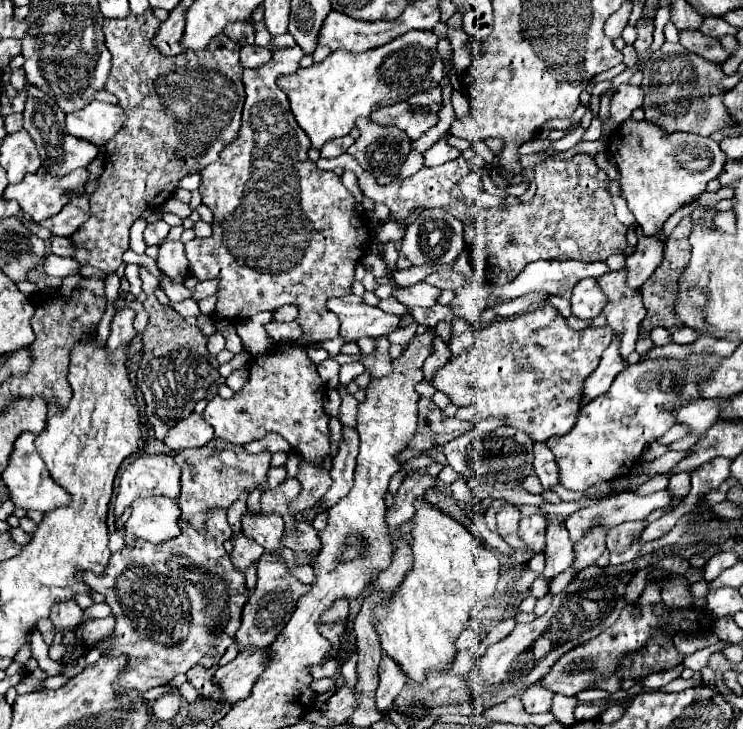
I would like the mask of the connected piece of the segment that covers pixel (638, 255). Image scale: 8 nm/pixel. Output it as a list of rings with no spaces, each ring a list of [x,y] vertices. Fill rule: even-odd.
[[[639,235],[639,243],[633,255],[627,257],[627,287],[639,289],[663,261],[663,243],[659,237]]]

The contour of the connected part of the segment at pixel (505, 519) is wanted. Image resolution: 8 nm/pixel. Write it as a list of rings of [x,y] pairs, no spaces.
[[[513,503],[503,505],[499,511],[499,533],[517,531],[517,521],[519,521],[519,513],[515,511],[515,505]]]

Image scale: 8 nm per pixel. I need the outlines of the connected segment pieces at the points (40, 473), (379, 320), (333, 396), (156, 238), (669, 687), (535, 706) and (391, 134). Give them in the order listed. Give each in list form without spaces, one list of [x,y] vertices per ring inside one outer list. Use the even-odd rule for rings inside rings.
[[[25,431],[23,435],[19,435],[19,439],[15,441],[15,451],[11,455],[11,463],[7,467],[7,471],[3,473],[3,481],[11,491],[11,499],[15,503],[15,507],[23,507],[23,509],[37,509],[37,511],[53,511],[55,507],[63,507],[67,503],[71,503],[71,495],[53,481],[53,477],[49,475],[41,455],[35,449],[35,435]]]
[[[357,295],[333,297],[327,301],[327,309],[341,319],[339,333],[345,337],[345,341],[389,335],[399,327],[397,315],[385,313],[379,307],[371,307]]]
[[[335,389],[327,391],[327,397],[325,397],[325,411],[331,415],[331,417],[339,418],[341,406],[341,398]]]
[[[159,219],[159,221],[147,225],[143,237],[145,237],[147,245],[159,245],[167,237],[167,233],[169,233],[169,225],[163,219]]]
[[[679,677],[668,683],[666,686],[660,688],[660,691],[681,692],[685,689],[688,689],[689,687],[694,687],[696,683],[697,681],[694,681],[693,679],[684,680],[681,677]]]
[[[535,685],[531,689],[527,689],[523,695],[521,695],[521,701],[523,701],[523,707],[527,713],[547,713],[551,711],[551,691]]]
[[[359,119],[357,127],[361,129],[361,137],[349,147],[347,153],[353,155],[373,177],[395,177],[411,151],[407,135],[403,135],[397,127],[379,127],[369,119]]]

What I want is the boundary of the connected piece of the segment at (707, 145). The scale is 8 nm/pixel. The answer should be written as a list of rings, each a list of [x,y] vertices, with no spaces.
[[[627,119],[621,127],[617,127],[609,135],[609,155],[619,167],[623,197],[627,201],[629,211],[635,215],[637,223],[641,225],[643,235],[657,235],[663,229],[663,223],[679,207],[693,201],[701,191],[705,191],[705,185],[723,171],[723,163],[727,161],[725,153],[719,149],[719,143],[713,141],[711,137],[701,137],[691,133],[665,135],[663,131],[659,131],[659,127],[647,121],[635,121],[635,119]]]

